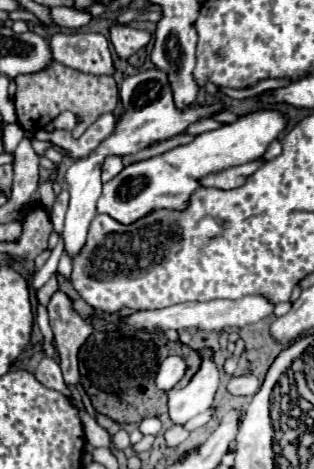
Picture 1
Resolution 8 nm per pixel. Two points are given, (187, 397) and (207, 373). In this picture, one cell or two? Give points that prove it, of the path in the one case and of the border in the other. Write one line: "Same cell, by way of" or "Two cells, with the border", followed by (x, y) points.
Same cell, by way of (199, 384)

